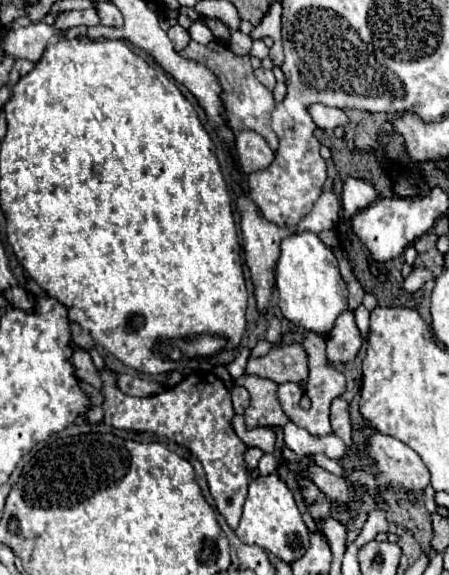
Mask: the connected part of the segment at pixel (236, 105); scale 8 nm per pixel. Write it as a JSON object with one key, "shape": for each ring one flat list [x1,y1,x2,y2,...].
{"shape":[[190,41,186,45,186,49,180,51,182,57,188,59,196,59,198,63,204,63,206,67,210,67,210,71,214,71,214,75,218,75,222,89,224,89,224,105,226,105,226,113,230,119,230,125,234,127,234,131,244,131,244,129,252,129,258,135,262,135,270,149,278,149,278,137,270,127,270,113,274,111,274,97,272,91,268,91,256,77,254,77,254,69,250,65,250,55,234,55,228,47,222,47,222,43,218,41,210,41,208,45,200,45,196,41]]}

